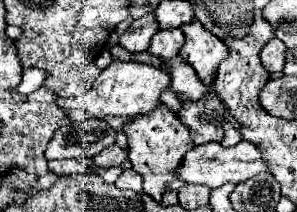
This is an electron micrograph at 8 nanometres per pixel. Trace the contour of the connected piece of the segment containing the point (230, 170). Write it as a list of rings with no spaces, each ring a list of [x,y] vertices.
[[[241,140],[237,146],[225,148],[219,142],[209,142],[203,146],[195,146],[187,152],[187,156],[181,160],[179,168],[175,168],[175,178],[183,180],[187,184],[205,184],[209,188],[219,188],[225,182],[231,182],[231,184],[245,182],[247,178],[251,178],[263,170],[267,170],[267,168],[265,168],[265,164],[259,156],[259,148],[255,148],[255,144]]]

